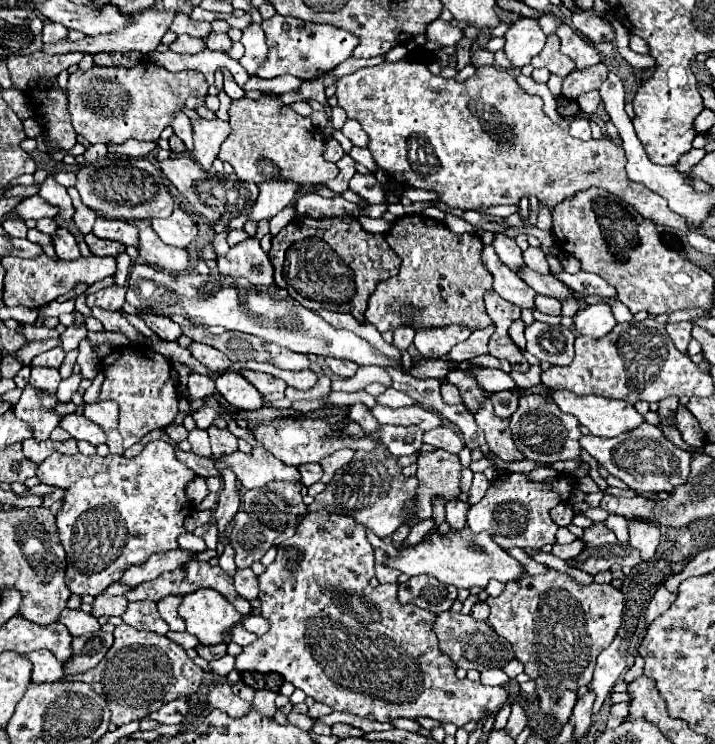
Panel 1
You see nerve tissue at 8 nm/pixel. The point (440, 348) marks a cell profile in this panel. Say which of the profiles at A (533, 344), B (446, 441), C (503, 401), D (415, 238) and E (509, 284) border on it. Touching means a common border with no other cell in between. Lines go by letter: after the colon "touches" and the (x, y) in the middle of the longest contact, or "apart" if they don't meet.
A: apart
B: apart
C: apart
D: touches (446, 325)
E: apart

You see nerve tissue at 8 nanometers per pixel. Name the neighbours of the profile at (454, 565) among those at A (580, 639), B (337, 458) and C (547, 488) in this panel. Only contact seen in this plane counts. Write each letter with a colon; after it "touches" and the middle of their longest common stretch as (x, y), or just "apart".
A: touches (516, 579)
B: apart
C: touches (489, 535)

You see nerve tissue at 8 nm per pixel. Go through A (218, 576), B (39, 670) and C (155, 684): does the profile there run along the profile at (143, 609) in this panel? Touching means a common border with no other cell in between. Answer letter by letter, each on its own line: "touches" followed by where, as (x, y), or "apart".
A: touches (143, 599)
B: apart
C: touches (143, 630)

